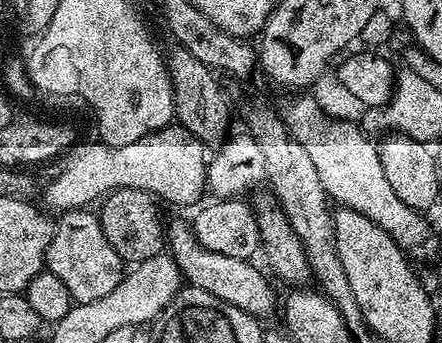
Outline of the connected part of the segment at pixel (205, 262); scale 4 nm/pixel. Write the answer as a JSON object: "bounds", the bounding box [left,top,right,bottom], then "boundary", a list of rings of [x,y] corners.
{"bounds":[166,218,274,316],"boundary":[[[182,218],[166,226],[166,241],[168,253],[174,258],[183,279],[189,285],[200,288],[204,292],[212,292],[220,300],[240,308],[246,314],[263,316],[274,310],[274,294],[270,291],[270,282],[257,270],[253,261],[236,256],[220,256],[220,252],[208,252],[200,244],[193,229]]]}

